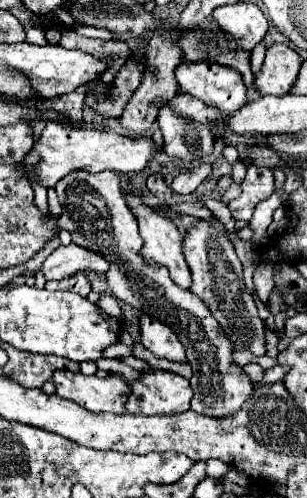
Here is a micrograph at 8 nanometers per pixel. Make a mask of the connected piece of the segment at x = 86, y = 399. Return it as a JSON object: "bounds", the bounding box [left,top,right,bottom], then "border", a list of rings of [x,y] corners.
{"bounds":[54,370,130,414],"border":[[[56,370],[54,384],[60,398],[72,400],[90,412],[126,414],[124,406],[128,402],[130,386],[118,374],[98,378],[74,374],[70,370]]]}

